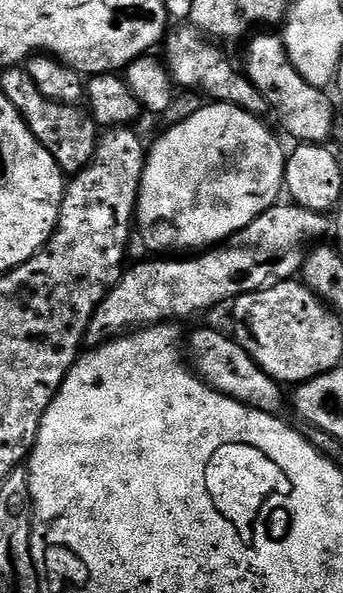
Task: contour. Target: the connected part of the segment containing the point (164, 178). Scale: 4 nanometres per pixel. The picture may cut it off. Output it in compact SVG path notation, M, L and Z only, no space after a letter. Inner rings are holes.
M204 103L190 119L186 119L177 125L169 125L163 131L164 134L157 139L146 153L144 162L144 174L140 180L140 194L136 196L136 211L134 214L135 224L138 226L138 237L144 240L144 245L152 255L184 255L189 251L207 251L232 237L238 231L242 231L258 215L262 215L281 200L285 192L284 184L284 162L286 160L286 149L280 146L280 141L263 125L264 121L259 116L248 113L246 110L238 108L236 105L223 103Z

